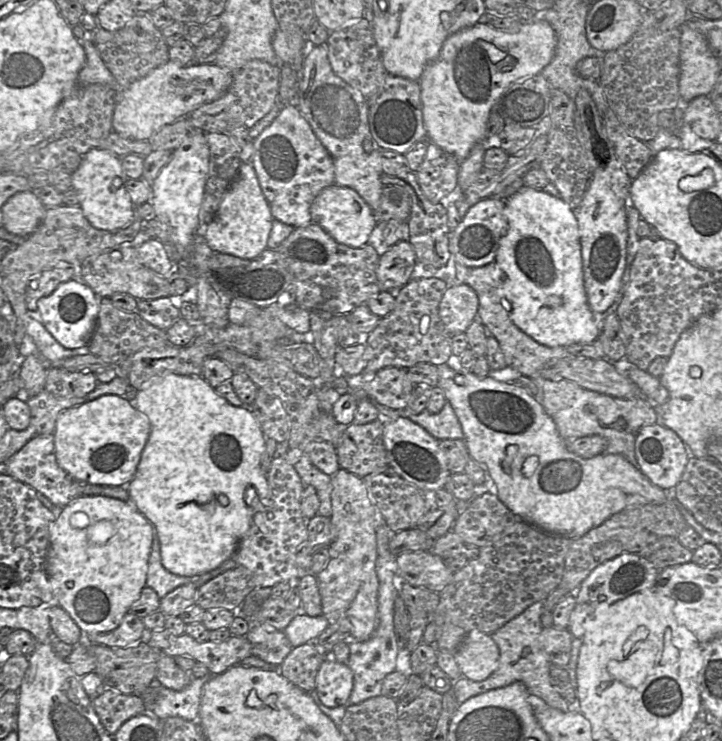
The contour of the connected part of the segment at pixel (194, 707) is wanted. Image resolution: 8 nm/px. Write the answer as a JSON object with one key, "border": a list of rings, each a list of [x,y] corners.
{"border":[[[212,674],[201,678],[192,677],[190,684],[180,691],[168,689],[153,681],[152,688],[148,687],[144,695],[146,713],[160,720],[180,717],[198,723],[202,688],[211,676]]]}

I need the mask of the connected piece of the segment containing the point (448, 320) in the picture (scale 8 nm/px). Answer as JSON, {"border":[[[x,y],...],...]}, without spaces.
{"border":[[[456,282],[445,291],[439,304],[439,316],[450,334],[465,333],[476,320],[478,308],[479,299],[475,290]]]}

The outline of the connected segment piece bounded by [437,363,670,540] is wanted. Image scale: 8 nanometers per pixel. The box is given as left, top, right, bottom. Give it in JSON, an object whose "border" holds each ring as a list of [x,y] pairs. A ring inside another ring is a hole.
{"border":[[[446,363],[437,365],[438,384],[462,426],[470,457],[490,474],[497,486],[497,497],[523,520],[548,533],[569,539],[584,536],[612,515],[631,506],[662,504],[670,491],[653,485],[647,477],[619,454],[602,453],[582,458],[567,448],[553,419],[527,391],[514,383],[503,382],[488,375],[478,377],[461,368],[453,370]]]}

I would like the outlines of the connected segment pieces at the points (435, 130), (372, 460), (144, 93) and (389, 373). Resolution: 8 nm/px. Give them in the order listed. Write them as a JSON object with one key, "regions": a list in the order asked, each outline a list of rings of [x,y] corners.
{"regions":[[[[536,19],[522,25],[516,33],[507,33],[488,24],[477,22],[450,35],[436,59],[425,67],[420,79],[422,117],[427,140],[433,142],[458,161],[463,161],[473,147],[484,140],[492,107],[512,85],[530,76],[540,74],[554,57],[557,37],[545,20]]],[[[378,418],[367,424],[351,423],[346,427],[336,445],[340,468],[364,478],[389,467],[383,442],[386,421]]],[[[169,60],[117,92],[112,130],[124,138],[148,141],[163,126],[174,123],[200,106],[220,98],[231,83],[232,73],[215,63],[181,66]]],[[[386,367],[372,378],[363,377],[363,389],[374,402],[391,409],[405,409],[415,389],[407,368]]]]}

